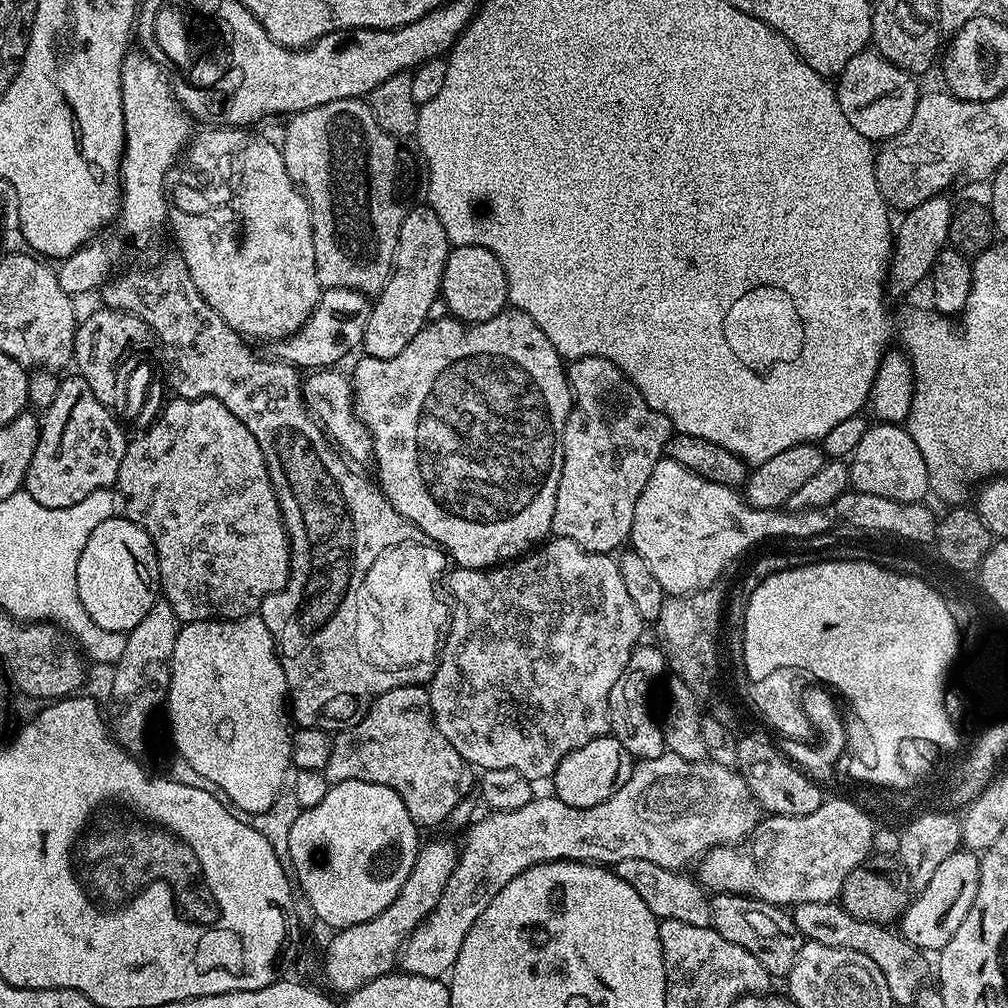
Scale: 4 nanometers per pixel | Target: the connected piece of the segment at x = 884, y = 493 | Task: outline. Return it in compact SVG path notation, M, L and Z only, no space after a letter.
M876 422L868 426L847 465L848 478L855 491L878 494L878 498L894 498L898 502L920 502L925 499L924 495L929 495L922 450L918 450L907 427L899 423Z

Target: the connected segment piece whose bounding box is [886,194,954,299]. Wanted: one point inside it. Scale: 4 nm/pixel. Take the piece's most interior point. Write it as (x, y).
(918, 239)

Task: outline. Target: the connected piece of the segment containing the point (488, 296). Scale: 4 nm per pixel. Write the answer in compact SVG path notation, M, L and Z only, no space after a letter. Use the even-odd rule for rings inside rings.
M455 246L446 258L446 270L440 283L440 300L455 319L466 324L481 324L509 307L508 283L502 262L482 246Z

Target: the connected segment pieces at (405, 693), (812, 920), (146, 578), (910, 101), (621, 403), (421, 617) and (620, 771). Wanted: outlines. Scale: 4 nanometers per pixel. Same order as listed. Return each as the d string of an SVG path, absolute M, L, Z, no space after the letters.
M402 682L397 688L379 696L368 708L362 722L332 736L330 762L326 762L323 773L329 785L357 780L394 790L402 798L410 818L421 829L432 828L443 820L445 823L453 810L474 792L474 769L462 754L458 754L458 750L454 750L454 746L450 746L450 742L446 742L446 738L442 738L442 730L438 730L432 717L427 687L419 688L408 682Z
M802 902L791 909L792 920L798 926L805 941L822 942L822 946L834 946L838 950L854 950L854 954L866 954L870 962L882 970L882 978L886 978L886 986L892 995L893 1005L911 1005L928 976L928 964L924 961L925 953L904 939L899 931L891 927L866 922L862 918L854 918L839 902Z
M120 514L112 516L106 522L98 522L98 526L94 526L94 534L88 536L82 558L78 558L76 589L82 606L86 606L86 614L90 614L90 618L98 622L102 630L125 634L132 632L134 626L138 626L138 622L146 618L150 606L157 600L160 592L160 567L150 534L146 534L146 530Z
M865 50L854 54L850 62L835 77L834 87L838 106L842 106L842 114L858 134L867 140L883 142L902 134L906 126L910 126L910 118L914 118L918 91L913 73L903 72L894 66L886 57L875 50Z
M578 358L567 365L566 371L572 391L572 409L566 418L566 430L562 438L562 478L558 478L551 535L574 542L588 552L612 554L621 547L619 544L623 540L625 543L631 537L638 494L646 490L646 482L650 482L654 466L658 466L664 456L664 447L674 435L674 429L670 421L644 401L640 391L625 378L622 370L618 370L606 358Z
M407 540L398 546L388 547L374 560L365 578L354 589L352 599L358 603L358 646L361 656L374 662L378 669L384 671L403 671L424 664L437 657L442 635L450 618L450 608L438 596L438 580L447 569L447 555L429 543Z
M599 736L586 742L586 746L578 746L578 750L570 750L566 758L558 762L558 770L550 778L551 791L559 800L566 802L566 806L598 806L618 790L622 790L622 786L626 786L626 782L632 777L633 767L634 757L628 753L626 746L622 746L622 742L618 742L616 736Z

